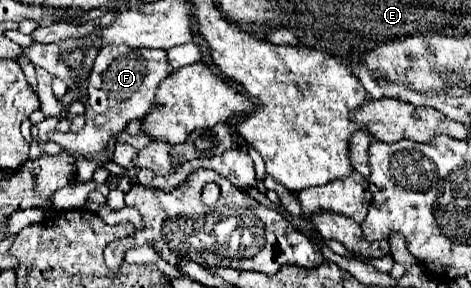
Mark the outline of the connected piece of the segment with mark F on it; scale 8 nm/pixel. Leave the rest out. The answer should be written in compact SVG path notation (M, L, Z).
M109 44L101 48L87 84L89 102L85 104L85 126L79 132L51 132L49 140L61 144L67 152L95 154L103 150L109 138L123 130L123 124L131 122L133 118L147 116L153 110L155 92L171 72L173 68L169 64L167 50L127 48L125 44Z

